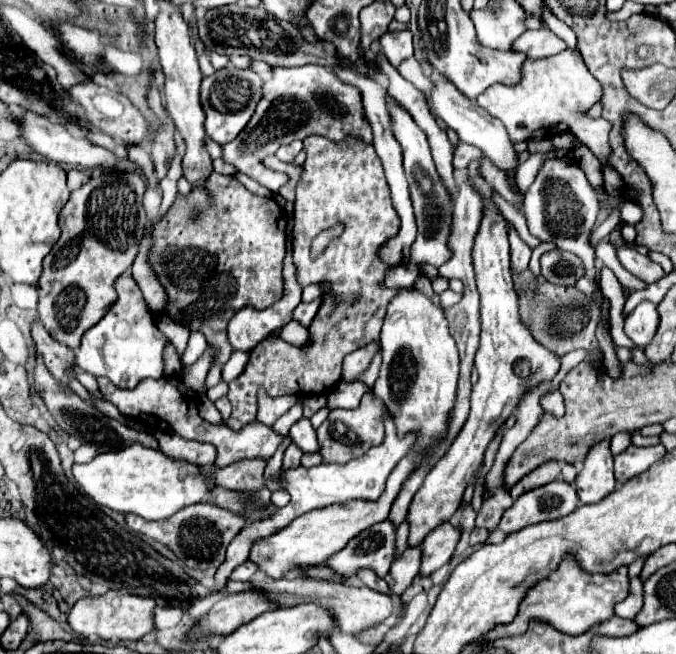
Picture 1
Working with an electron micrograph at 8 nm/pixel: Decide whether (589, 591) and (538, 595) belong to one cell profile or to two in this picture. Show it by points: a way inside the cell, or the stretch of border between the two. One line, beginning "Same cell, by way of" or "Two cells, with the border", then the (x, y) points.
Same cell, by way of (589, 594), (568, 606)

